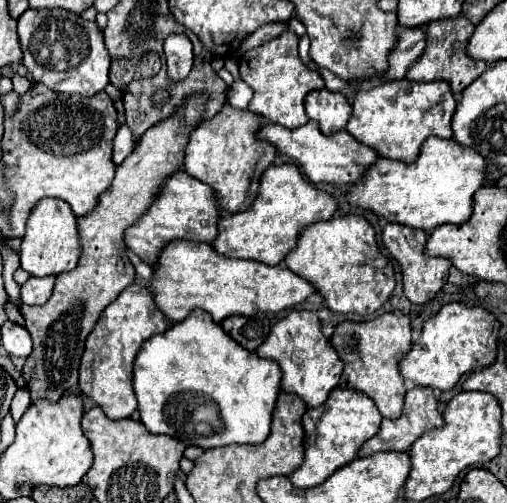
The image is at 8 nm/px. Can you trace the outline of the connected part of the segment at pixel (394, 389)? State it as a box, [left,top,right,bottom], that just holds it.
[330,314,412,418]

